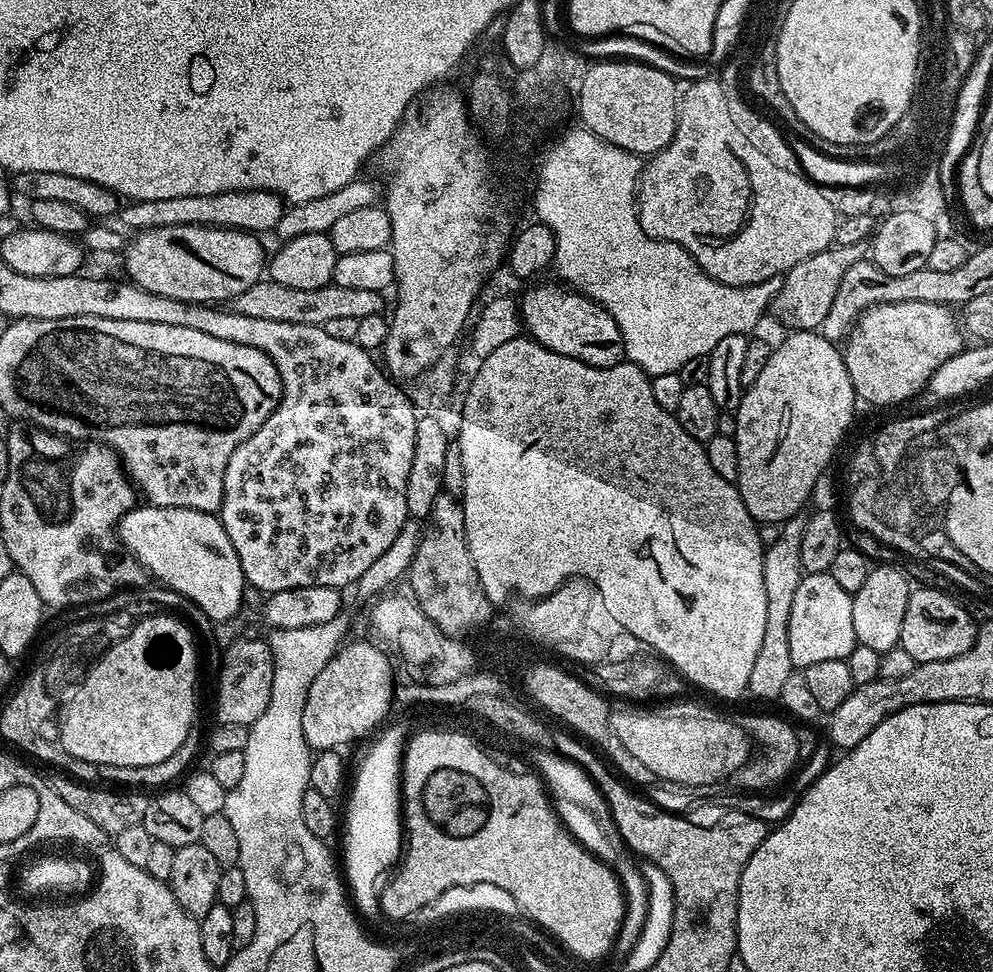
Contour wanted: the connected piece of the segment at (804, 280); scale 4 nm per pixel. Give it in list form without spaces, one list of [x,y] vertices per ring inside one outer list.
[[[863,243],[856,245],[842,245],[827,248],[825,252],[814,254],[790,271],[783,273],[784,285],[773,297],[770,312],[777,316],[792,330],[816,330],[830,311],[830,302],[834,302],[834,294],[838,294],[846,270],[854,266],[854,262],[865,259],[866,248]]]

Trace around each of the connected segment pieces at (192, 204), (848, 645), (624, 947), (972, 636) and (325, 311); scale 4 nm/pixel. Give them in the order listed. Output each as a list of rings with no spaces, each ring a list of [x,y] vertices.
[[[251,188],[245,192],[223,192],[222,194],[211,192],[190,198],[133,200],[121,207],[118,220],[121,220],[119,223],[125,229],[132,228],[131,230],[157,228],[158,226],[205,224],[211,228],[239,228],[242,232],[265,234],[264,232],[271,233],[276,229],[285,209],[285,201],[277,193],[267,192],[261,188]]]
[[[809,572],[798,582],[794,603],[790,605],[790,662],[793,669],[803,670],[814,662],[847,660],[856,649],[854,634],[853,593],[842,590],[827,572]]]
[[[557,799],[554,807],[557,816],[559,816],[560,821],[564,823],[568,833],[570,833],[584,848],[587,848],[593,856],[603,860],[605,864],[611,866],[620,881],[626,903],[624,906],[624,921],[620,924],[620,934],[616,937],[614,948],[617,953],[620,951],[620,954],[627,954],[634,946],[639,932],[642,930],[647,914],[647,886],[640,873],[639,867],[637,867],[635,863],[632,865],[626,857],[620,856],[619,850],[612,845],[611,838],[604,833],[604,828],[600,825],[602,824],[601,821],[595,814],[591,813],[590,810],[583,809],[582,806],[578,806],[575,802],[563,799]]]
[[[916,586],[906,602],[906,618],[902,618],[898,647],[907,650],[917,664],[942,662],[966,654],[966,650],[970,650],[976,640],[977,631],[977,621],[972,621],[971,614],[954,597],[947,596],[936,588]]]
[[[262,278],[244,290],[232,301],[233,311],[249,315],[252,318],[267,318],[280,322],[298,322],[300,325],[331,322],[333,318],[366,318],[370,314],[380,312],[381,293],[374,290],[353,290],[346,286],[330,283],[318,290],[291,289],[271,278]]]

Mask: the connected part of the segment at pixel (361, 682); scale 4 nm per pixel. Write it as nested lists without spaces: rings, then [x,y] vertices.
[[[368,640],[348,642],[330,658],[330,662],[326,662],[326,666],[322,666],[322,674],[314,678],[314,686],[310,686],[306,706],[302,710],[302,734],[306,736],[309,748],[316,752],[340,750],[343,744],[352,744],[367,732],[375,733],[385,723],[384,715],[392,704],[392,660],[387,656],[389,653],[381,648]]]

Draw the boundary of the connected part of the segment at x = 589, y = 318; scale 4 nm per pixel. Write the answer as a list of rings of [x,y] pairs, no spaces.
[[[540,288],[522,300],[522,324],[527,335],[542,346],[554,350],[554,354],[566,354],[578,362],[586,362],[595,368],[609,368],[625,359],[622,334],[618,322],[600,304],[587,296],[568,294],[563,296],[552,288]]]

